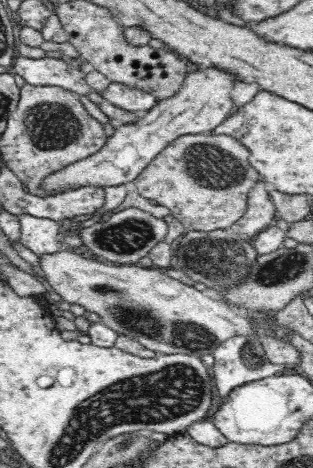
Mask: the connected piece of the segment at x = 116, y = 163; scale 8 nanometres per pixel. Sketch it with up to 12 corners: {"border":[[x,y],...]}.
{"border":[[211,67],[116,123],[99,151],[48,173],[50,196],[117,187],[175,138],[227,119],[233,76]]}

